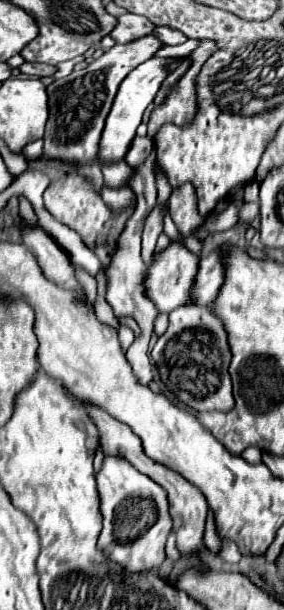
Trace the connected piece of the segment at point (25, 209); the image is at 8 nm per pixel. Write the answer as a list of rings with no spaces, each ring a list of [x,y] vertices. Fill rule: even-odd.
[[[18,196],[18,200],[20,200],[20,216],[22,216],[28,224],[38,224],[38,218],[36,218],[36,214],[34,214],[32,204],[28,202],[28,198],[26,198],[26,196]]]

